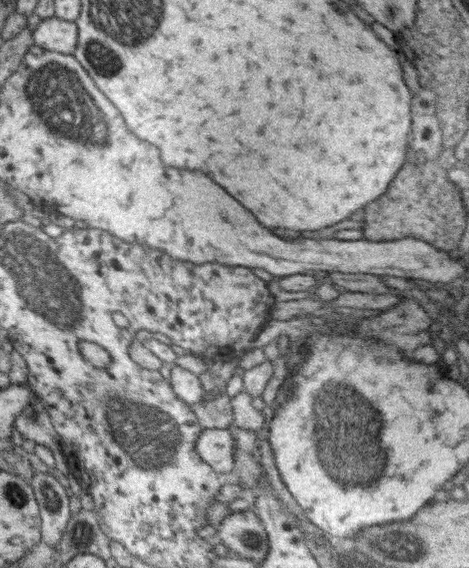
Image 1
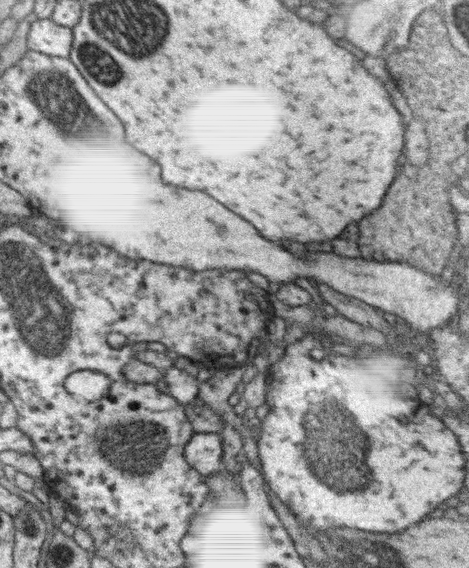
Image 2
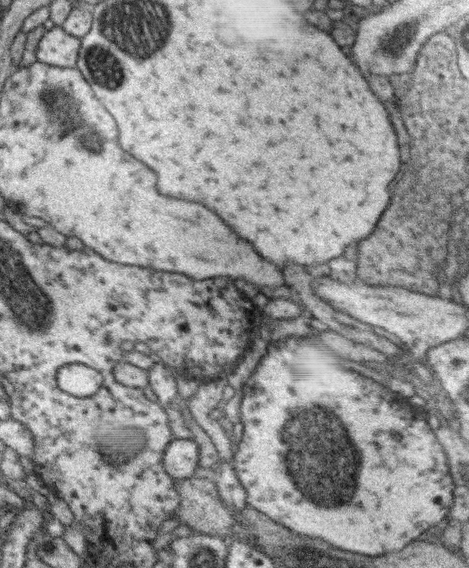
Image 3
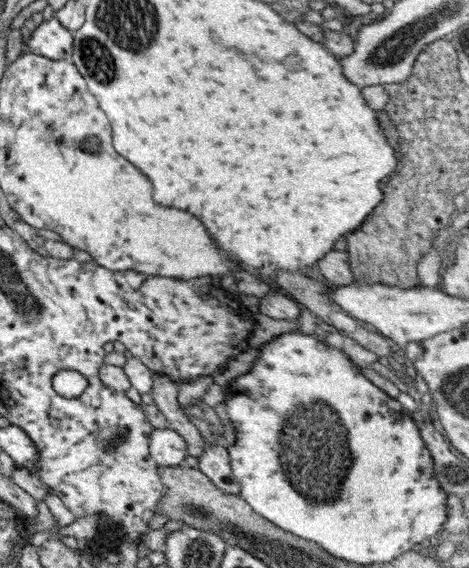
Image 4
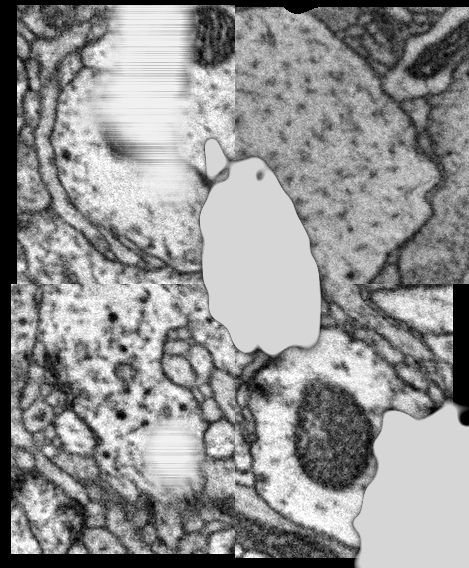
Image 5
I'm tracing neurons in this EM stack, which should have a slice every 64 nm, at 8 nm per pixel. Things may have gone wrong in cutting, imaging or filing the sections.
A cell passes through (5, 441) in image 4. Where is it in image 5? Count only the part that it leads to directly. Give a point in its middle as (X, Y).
(76, 437)

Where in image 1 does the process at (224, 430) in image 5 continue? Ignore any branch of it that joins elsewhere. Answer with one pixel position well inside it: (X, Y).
(214, 447)

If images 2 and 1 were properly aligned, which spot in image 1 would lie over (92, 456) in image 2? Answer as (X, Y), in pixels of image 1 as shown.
(105, 433)

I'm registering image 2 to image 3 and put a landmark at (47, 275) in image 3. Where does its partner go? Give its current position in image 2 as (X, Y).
(63, 281)

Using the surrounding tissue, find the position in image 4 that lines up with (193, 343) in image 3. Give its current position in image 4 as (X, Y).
(170, 343)

